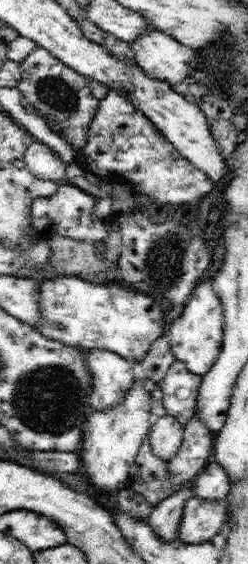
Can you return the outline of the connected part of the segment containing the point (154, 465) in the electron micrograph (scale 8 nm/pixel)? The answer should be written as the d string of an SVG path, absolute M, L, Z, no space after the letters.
M147 434L143 437L135 462L130 466L127 486L137 494L141 494L152 507L155 507L161 500L173 493L167 485L167 478L169 478L167 461L153 454Z

